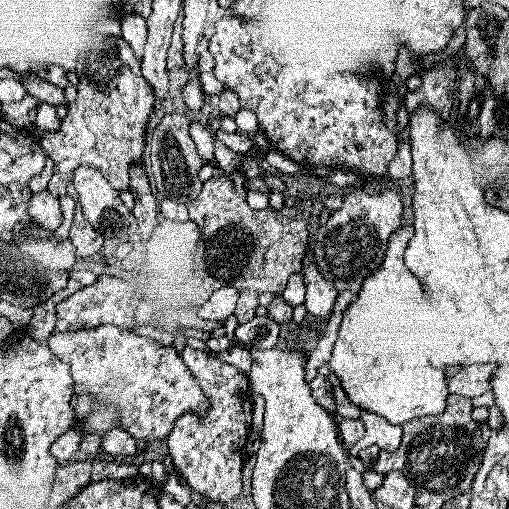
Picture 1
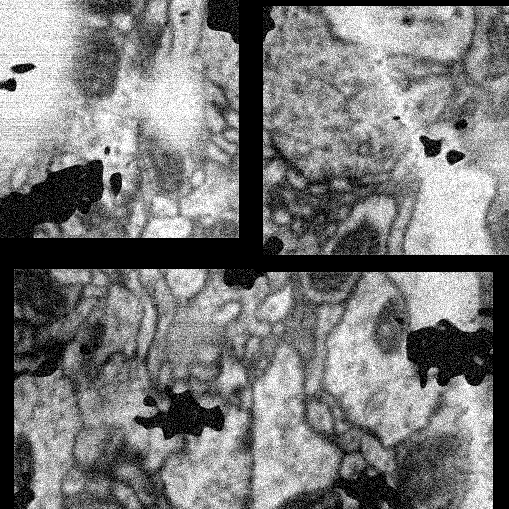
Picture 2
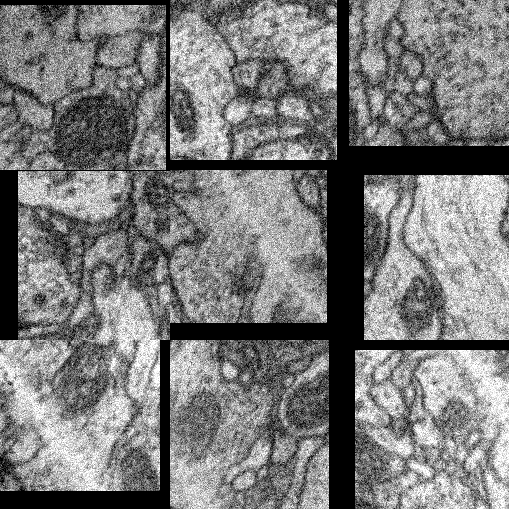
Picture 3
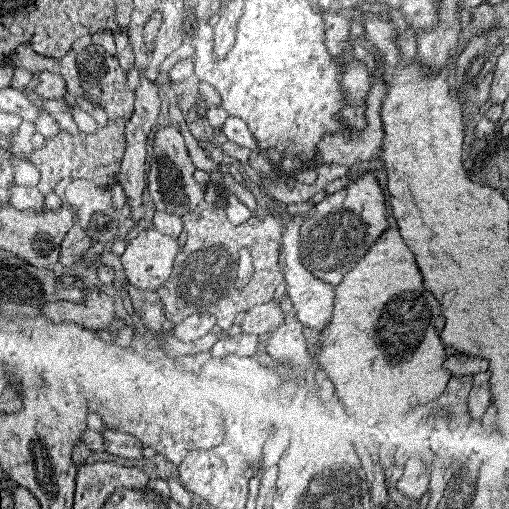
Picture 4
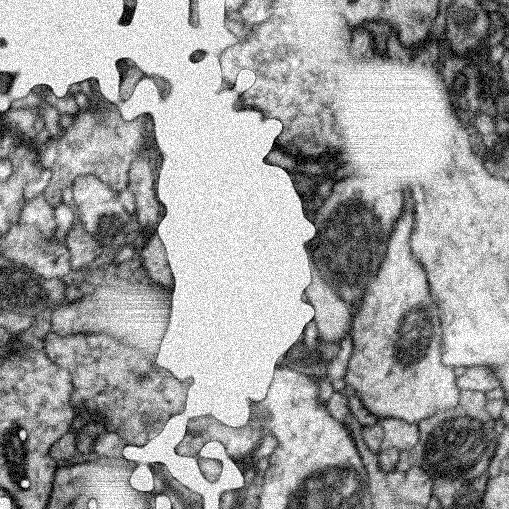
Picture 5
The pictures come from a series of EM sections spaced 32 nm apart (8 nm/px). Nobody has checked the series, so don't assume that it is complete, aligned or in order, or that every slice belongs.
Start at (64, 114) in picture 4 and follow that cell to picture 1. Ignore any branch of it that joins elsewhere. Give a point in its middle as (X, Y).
(43, 90)

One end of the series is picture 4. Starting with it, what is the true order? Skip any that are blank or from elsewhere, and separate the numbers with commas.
4, 5, 1, 3, 2

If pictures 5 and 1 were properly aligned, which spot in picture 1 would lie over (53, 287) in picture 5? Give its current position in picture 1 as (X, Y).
(58, 278)

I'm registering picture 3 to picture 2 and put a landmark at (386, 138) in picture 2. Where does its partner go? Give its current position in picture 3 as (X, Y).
(62, 290)

